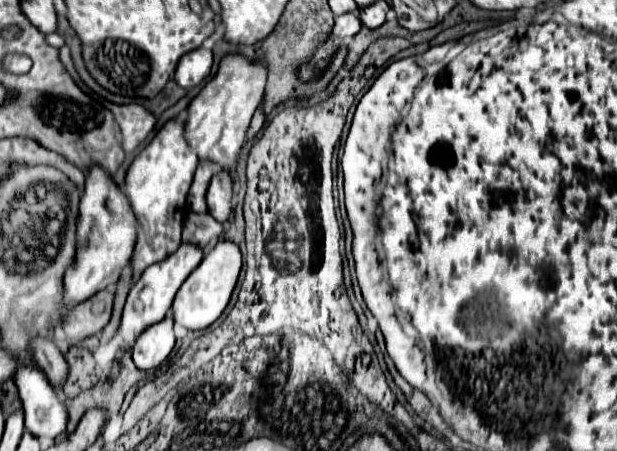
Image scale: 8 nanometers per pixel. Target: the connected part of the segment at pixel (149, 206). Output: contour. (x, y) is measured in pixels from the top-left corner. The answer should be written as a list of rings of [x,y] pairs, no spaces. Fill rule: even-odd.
[[[169,119],[153,141],[135,157],[127,171],[125,193],[133,205],[135,217],[139,221],[139,237],[133,253],[135,273],[143,273],[149,265],[163,261],[163,257],[171,255],[181,245],[181,227],[187,211],[187,193],[197,169],[199,157],[189,147],[185,139],[185,123],[177,119]],[[167,207],[169,207],[169,223],[167,223]]]

